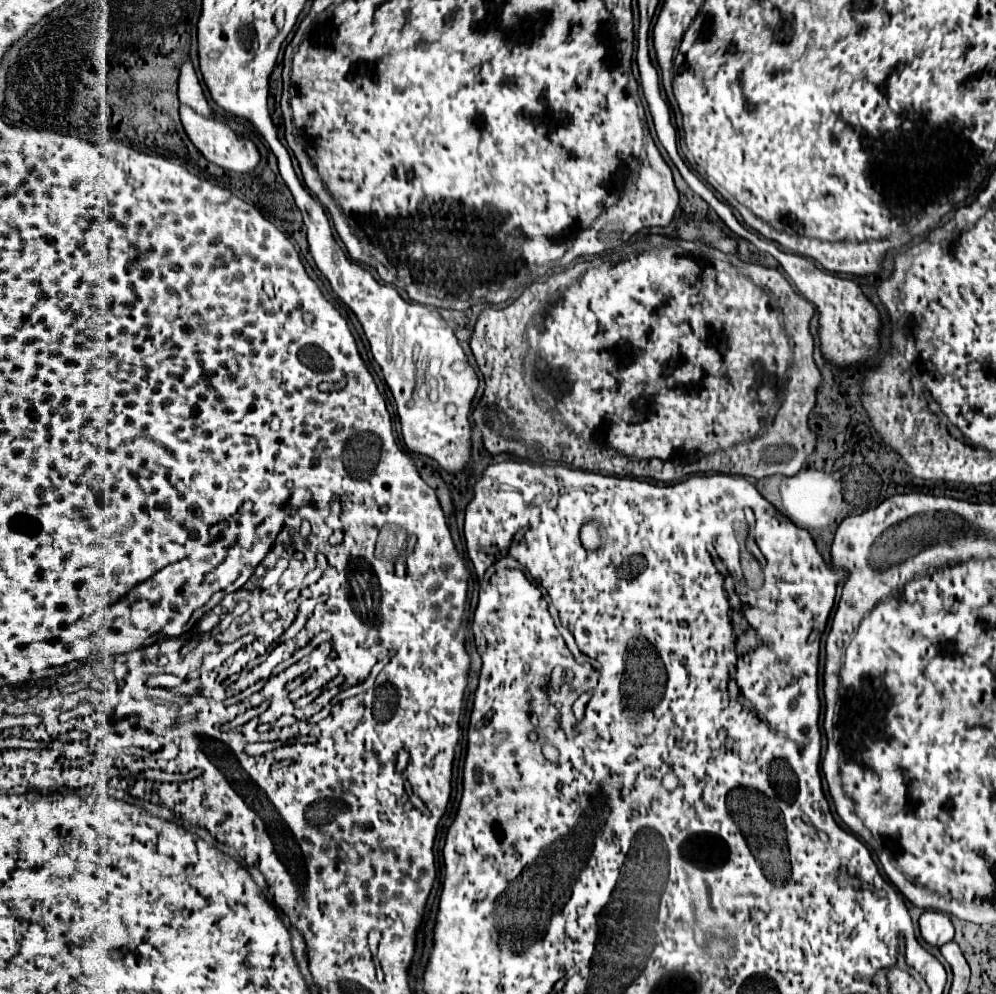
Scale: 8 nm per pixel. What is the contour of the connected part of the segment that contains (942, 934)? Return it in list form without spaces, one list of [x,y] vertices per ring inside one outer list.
[[[925,910],[919,918],[921,938],[931,946],[943,946],[945,942],[953,940],[953,924],[949,914]]]

